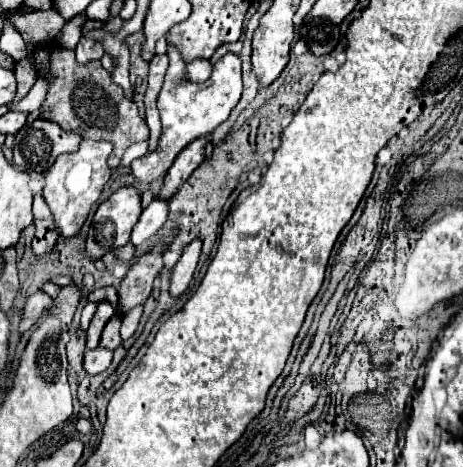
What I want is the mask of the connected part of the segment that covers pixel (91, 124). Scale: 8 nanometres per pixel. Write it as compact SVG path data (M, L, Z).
M54 43L50 51L50 65L50 75L46 79L52 79L52 83L44 101L46 111L42 113L42 117L56 121L64 131L74 131L84 139L110 141L114 149L108 157L108 165L112 169L120 167L124 151L130 145L148 139L150 133L146 123L138 115L136 103L124 95L122 87L112 83L110 73L98 61L78 65L72 49L64 49Z

